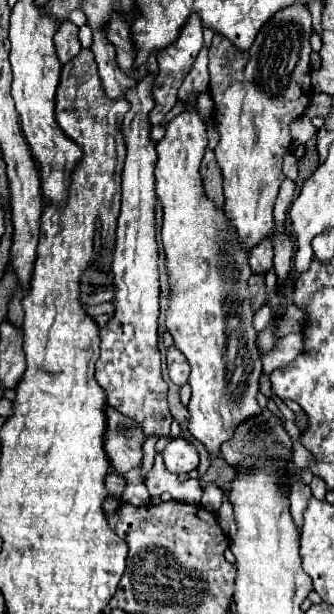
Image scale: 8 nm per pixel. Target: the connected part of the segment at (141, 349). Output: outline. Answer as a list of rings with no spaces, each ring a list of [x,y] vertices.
[[[146,75],[136,83],[136,87],[128,89],[124,95],[132,109],[124,117],[124,139],[128,147],[126,165],[122,173],[122,205],[118,215],[118,227],[116,227],[116,247],[114,247],[114,261],[112,261],[112,277],[114,277],[114,315],[110,317],[108,325],[100,329],[100,357],[96,361],[96,381],[106,391],[108,405],[118,409],[124,417],[130,417],[140,429],[144,431],[144,437],[168,437],[172,415],[168,411],[166,391],[168,385],[162,379],[160,371],[160,349],[158,349],[158,295],[160,295],[160,283],[158,283],[158,245],[156,245],[156,227],[154,227],[154,205],[156,205],[156,193],[154,193],[154,165],[156,165],[156,143],[150,139],[150,123],[148,115],[154,109],[152,99],[152,79],[154,75]]]

